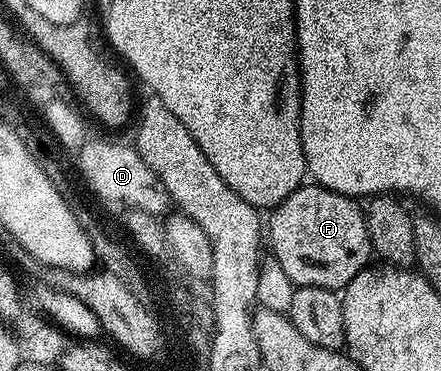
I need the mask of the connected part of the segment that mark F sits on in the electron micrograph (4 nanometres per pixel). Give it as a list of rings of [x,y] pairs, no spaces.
[[[302,185],[295,188],[284,201],[272,208],[267,219],[267,247],[279,261],[293,285],[298,287],[327,287],[344,289],[366,267],[371,259],[367,225],[362,204],[356,198],[340,195],[320,185]]]

